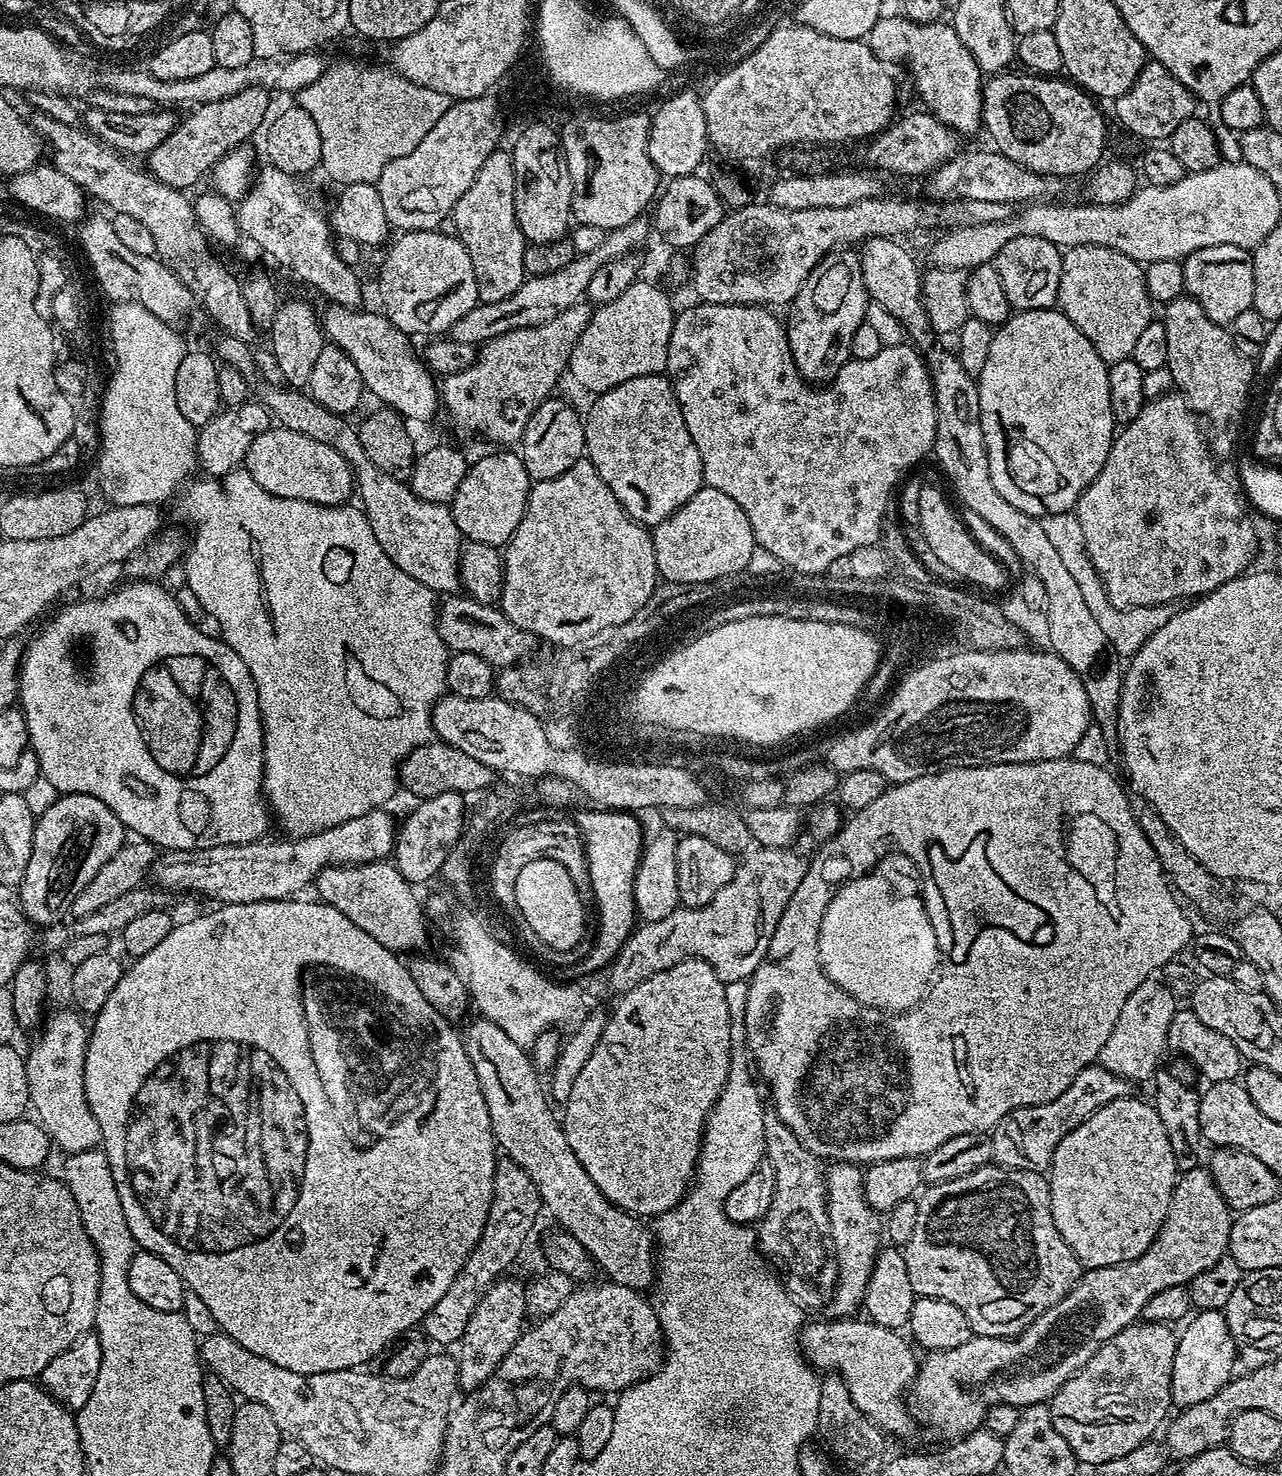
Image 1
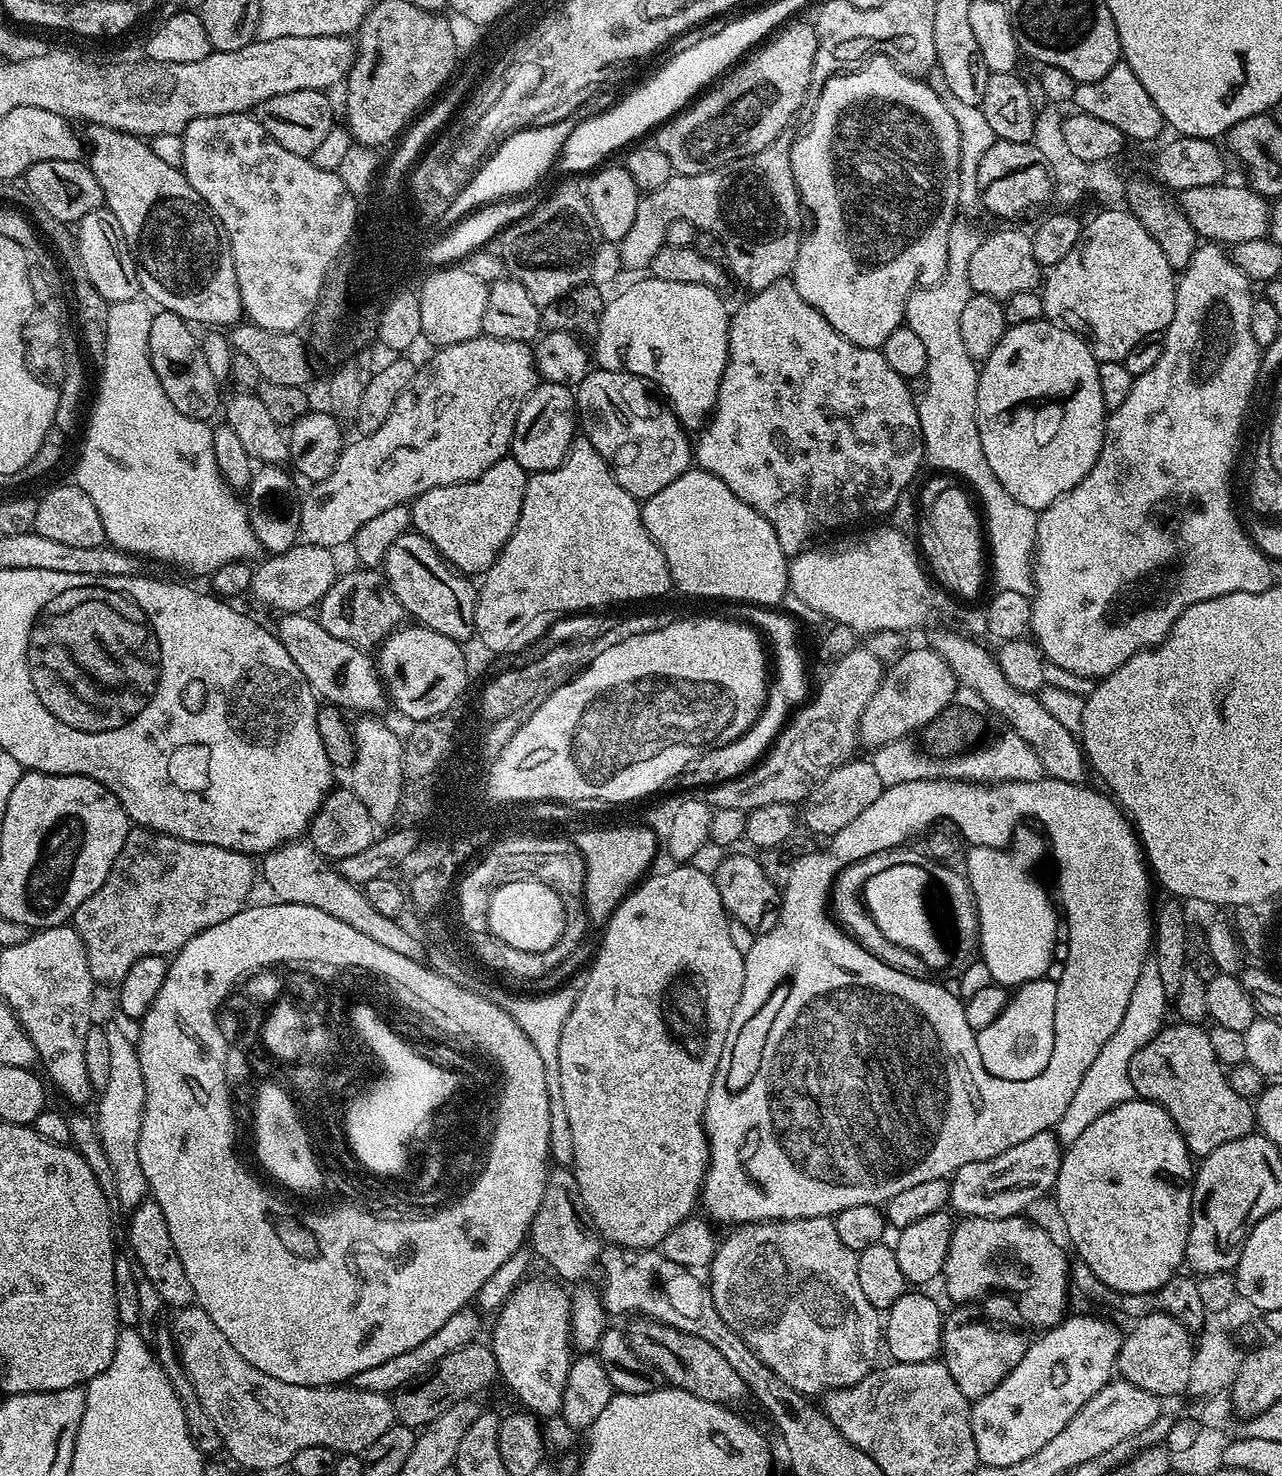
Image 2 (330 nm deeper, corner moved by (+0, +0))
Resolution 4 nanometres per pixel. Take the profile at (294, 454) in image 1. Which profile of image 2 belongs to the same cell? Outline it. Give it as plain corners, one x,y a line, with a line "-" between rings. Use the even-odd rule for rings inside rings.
478,335
470,338
466,342
454,342
453,344
443,345
425,364
421,363
416,369
416,376
410,382
410,386
398,398
398,402
394,402
394,410
390,410
390,418
386,418
386,422
382,422
382,426
378,426
378,430
374,430
374,434
369,436
360,436
356,441
349,443
344,451
340,453
338,462
334,466
334,470
324,480
315,481
311,485
312,488
308,492
305,500
301,499
298,504
300,513
300,536
307,543
317,544
323,548
339,549
339,544
347,545
356,537
358,530
366,522
370,522
370,518
382,514
382,510
390,510
390,506
395,504
408,504
422,495
426,490
434,490
438,486
450,486
451,484
464,484
467,480
476,480
482,474
486,474
486,470
490,470
490,466
494,466
494,462
505,459
509,455
512,446
512,435
514,434
514,426
518,414
522,410
522,406
526,402
526,398
533,392
538,383
536,374
536,359
532,353
533,345
522,340
503,340
502,338
494,338
493,336

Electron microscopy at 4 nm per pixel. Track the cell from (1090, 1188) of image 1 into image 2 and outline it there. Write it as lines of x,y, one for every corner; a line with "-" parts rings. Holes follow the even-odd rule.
1133,1098
1114,1106
1114,1110
1106,1110
1106,1114
1102,1114
1102,1118
1097,1118
1079,1138
1074,1138
1074,1142
1063,1149
1054,1197
1056,1196
1056,1208
1060,1211
1060,1220
1064,1223
1064,1228
1068,1231
1073,1246
1076,1247
1077,1253
1075,1255
1084,1260
1086,1266
1106,1286
1120,1292
1142,1294
1143,1292
1156,1292
1159,1290
1172,1276
1181,1271
1182,1265
1185,1263
1184,1255
1186,1254
1186,1242
1190,1234
1190,1218
1192,1217
1193,1183
1194,1157
1189,1152
1178,1126
1170,1118
1170,1114
1166,1114
1166,1110
1154,1102

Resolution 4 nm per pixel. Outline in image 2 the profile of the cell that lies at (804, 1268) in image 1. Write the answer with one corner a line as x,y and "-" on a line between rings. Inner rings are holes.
819,1216
801,1220
761,1220
758,1224
739,1225
729,1232
732,1233
725,1240
723,1237
719,1241
716,1256
710,1265
710,1273
712,1272
710,1289
718,1314
745,1340
749,1348
774,1374
778,1374
786,1385
792,1386
794,1391
804,1396
820,1398
824,1393
832,1392
835,1388
849,1388
862,1382
862,1378
866,1378
868,1373
873,1371
877,1363
876,1355
882,1352
882,1316
878,1309
870,1306
866,1294
862,1294
862,1285
858,1282
858,1254
850,1250
850,1246
844,1245
842,1238
838,1238
835,1219
830,1216

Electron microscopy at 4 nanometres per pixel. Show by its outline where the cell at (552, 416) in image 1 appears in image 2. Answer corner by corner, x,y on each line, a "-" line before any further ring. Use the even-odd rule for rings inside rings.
540,382
528,395
518,414
512,435
510,456
529,474
554,470
564,461
572,441
577,439
577,436
578,417
573,389

